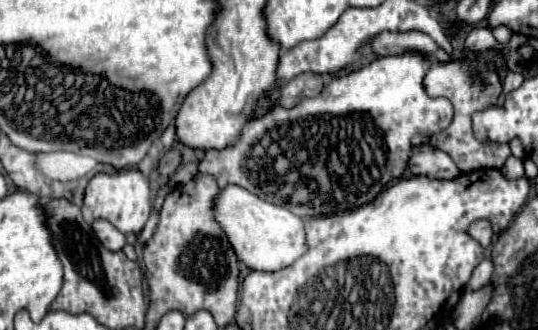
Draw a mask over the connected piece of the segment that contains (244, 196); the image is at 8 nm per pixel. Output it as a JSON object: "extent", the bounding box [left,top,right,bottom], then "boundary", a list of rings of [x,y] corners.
{"extent":[212,186,304,272],"boundary":[[[226,186],[212,202],[214,220],[220,224],[228,242],[232,244],[238,260],[248,270],[262,270],[262,272],[276,272],[292,262],[296,262],[304,254],[304,220],[292,214],[290,210],[260,200],[252,192],[240,186]]]}

